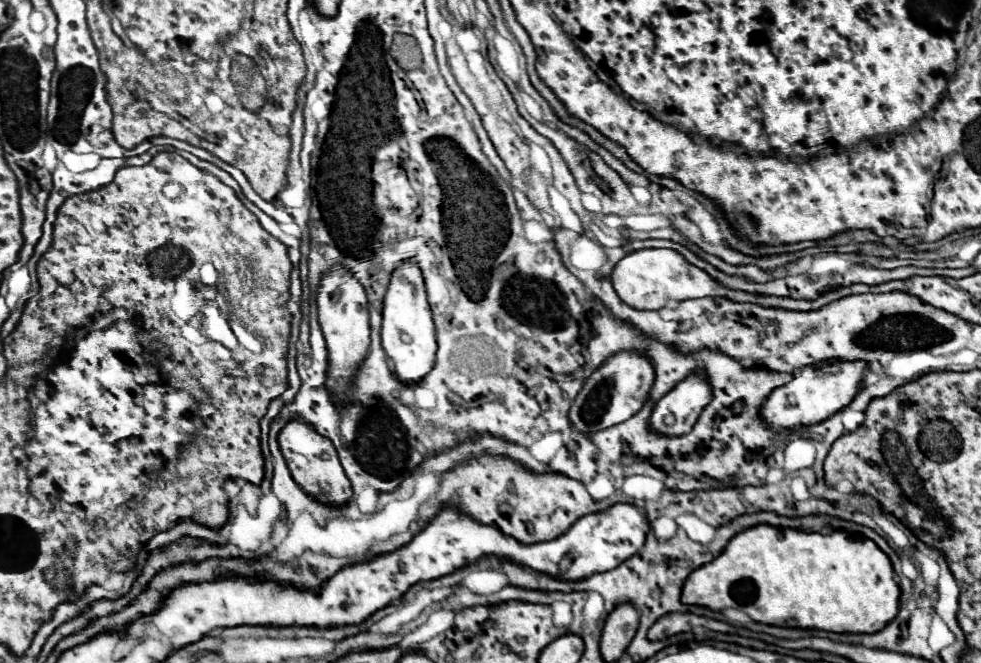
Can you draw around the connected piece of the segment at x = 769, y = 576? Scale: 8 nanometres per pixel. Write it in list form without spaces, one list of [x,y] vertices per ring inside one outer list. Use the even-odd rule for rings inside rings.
[[[755,525],[749,527],[741,533],[737,533],[727,545],[725,549],[707,565],[701,565],[699,569],[695,569],[685,585],[683,585],[683,603],[687,605],[703,605],[715,611],[723,611],[727,607],[737,607],[743,613],[747,613],[753,621],[759,623],[769,623],[769,625],[779,625],[779,627],[791,627],[797,625],[801,629],[823,629],[823,631],[835,631],[835,633],[875,633],[879,631],[879,627],[885,627],[897,613],[899,613],[899,597],[901,597],[901,589],[895,581],[895,571],[891,565],[891,559],[879,549],[879,545],[871,539],[861,539],[861,537],[853,537],[841,529],[831,531],[829,535],[821,535],[821,533],[803,533],[799,529],[779,529],[779,527],[771,527],[771,525]]]

